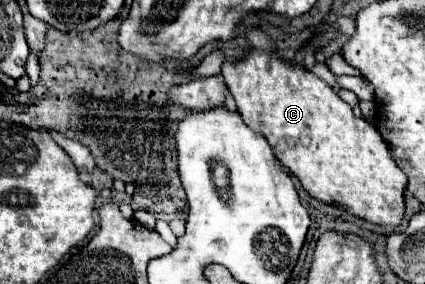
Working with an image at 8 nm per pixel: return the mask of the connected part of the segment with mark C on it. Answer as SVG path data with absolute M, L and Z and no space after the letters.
M252 29L248 33L252 43L252 53L238 63L226 63L222 67L222 77L236 99L238 113L246 121L250 129L262 133L272 147L276 159L290 169L294 177L302 183L304 191L320 203L330 203L344 207L350 215L366 219L376 225L392 225L398 227L404 217L404 189L408 177L396 165L390 155L390 149L378 129L356 117L352 107L338 97L334 89L330 89L322 79L312 75L300 65L286 65L274 53L274 43L260 29Z

